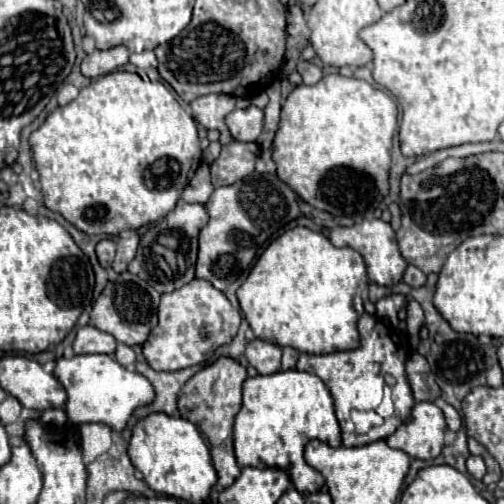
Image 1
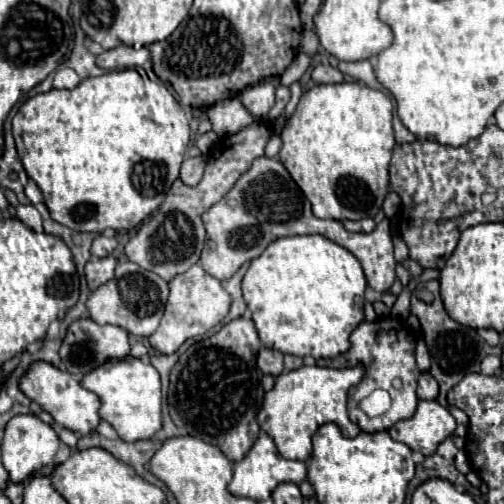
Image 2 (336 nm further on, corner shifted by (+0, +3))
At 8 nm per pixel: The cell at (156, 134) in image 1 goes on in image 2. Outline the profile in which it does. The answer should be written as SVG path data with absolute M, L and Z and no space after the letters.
M117 70L117 72L107 72L107 74L101 74L95 78L85 78L73 90L53 88L49 92L43 92L43 94L37 94L37 96L25 100L19 106L17 114L13 116L13 138L17 144L17 154L21 156L21 162L23 162L27 176L43 192L43 200L45 200L47 208L51 208L51 218L55 222L59 222L71 230L77 230L77 232L95 232L95 234L101 234L107 228L129 230L129 228L139 226L151 212L155 212L163 204L171 184L179 178L179 168L181 168L181 162L185 158L191 130L189 130L189 120L187 120L185 112L181 110L179 102L173 98L173 94L165 86L159 86L159 90L149 94L149 90L145 88L145 84L149 86L149 82L151 80L147 78L147 74L141 74L137 70Z

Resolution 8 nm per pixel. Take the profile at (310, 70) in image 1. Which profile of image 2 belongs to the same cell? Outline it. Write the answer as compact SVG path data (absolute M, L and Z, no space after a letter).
M319 64L313 68L313 80L315 84L337 84L337 82L343 82L343 74L333 66Z

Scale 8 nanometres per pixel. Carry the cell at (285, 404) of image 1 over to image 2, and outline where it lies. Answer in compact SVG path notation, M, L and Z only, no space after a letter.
M363 364L355 368L327 368L327 366L303 366L299 370L283 372L275 378L273 390L265 394L263 408L257 414L259 426L267 432L283 458L307 460L311 456L311 436L315 430L327 422L339 424L343 436L353 438L361 430L349 420L347 414L347 392L351 386L359 384L365 374Z

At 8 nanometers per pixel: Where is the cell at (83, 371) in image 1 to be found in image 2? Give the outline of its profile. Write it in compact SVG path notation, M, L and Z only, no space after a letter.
M133 356L107 360L103 366L89 372L81 384L101 398L101 418L107 420L125 442L151 438L161 428L161 380L151 364Z

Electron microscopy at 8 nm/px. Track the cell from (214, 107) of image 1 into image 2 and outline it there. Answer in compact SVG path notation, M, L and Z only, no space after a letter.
M229 98L213 104L207 110L207 116L213 124L213 132L217 132L219 136L233 136L255 122L255 116L251 116L247 108L243 108L239 98Z

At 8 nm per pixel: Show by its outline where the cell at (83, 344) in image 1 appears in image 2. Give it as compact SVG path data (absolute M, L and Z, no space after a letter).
M79 318L69 326L59 354L61 354L61 360L69 374L87 374L87 372L99 368L99 364L105 364L107 360L125 358L129 354L129 334L115 324L101 326L101 324L93 322L91 318Z

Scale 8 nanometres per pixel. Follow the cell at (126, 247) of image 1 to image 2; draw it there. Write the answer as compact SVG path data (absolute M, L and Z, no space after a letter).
M113 256L89 260L87 266L85 266L85 278L87 278L89 290L93 292L93 290L97 290L101 284L105 284L107 280L111 280L115 266L117 266L117 260L115 260Z

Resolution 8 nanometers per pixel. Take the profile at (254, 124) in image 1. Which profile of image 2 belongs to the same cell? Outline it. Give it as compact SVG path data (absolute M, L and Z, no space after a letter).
M271 80L247 86L243 92L239 92L239 100L257 120L265 120L267 112L275 104L275 82Z

